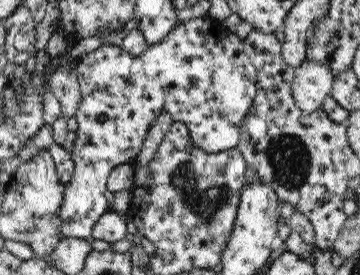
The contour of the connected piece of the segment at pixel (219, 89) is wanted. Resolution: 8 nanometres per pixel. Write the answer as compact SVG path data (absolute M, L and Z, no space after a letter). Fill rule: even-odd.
M199 19L190 21L179 21L174 24L174 28L166 34L158 44L150 44L148 48L142 52L142 54L134 55L126 52L121 46L115 44L102 44L92 52L84 55L77 64L77 78L79 81L80 90L82 91L82 102L78 107L76 118L78 120L78 130L76 130L76 139L70 146L71 153L74 161L74 172L70 182L65 185L62 206L60 207L59 217L62 219L61 233L64 237L68 238L83 238L83 239L93 239L93 229L95 223L98 222L102 214L104 214L109 205L106 203L104 198L104 192L106 192L107 178L111 173L113 168L116 166L126 163L133 163L137 156L142 150L144 138L148 134L152 124L156 122L156 119L163 112L168 112L171 117L176 122L182 122L186 125L189 135L191 136L192 142L209 153L218 153L222 150L228 150L232 148L237 148L238 141L240 140L241 124L244 117L248 114L252 103L258 92L257 84L257 70L252 64L252 61L246 56L245 50L242 46L242 40L237 34L231 34L228 29L222 29L216 20L209 19ZM222 33L226 34L226 40L219 38Z

